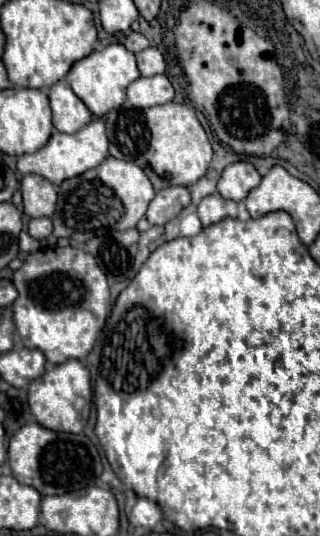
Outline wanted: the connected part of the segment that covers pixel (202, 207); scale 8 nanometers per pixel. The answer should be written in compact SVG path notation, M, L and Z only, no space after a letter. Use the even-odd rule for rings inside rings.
M218 193L208 195L198 205L198 217L202 221L202 227L218 223L220 219L226 219L226 217L238 217L238 203L228 201Z

